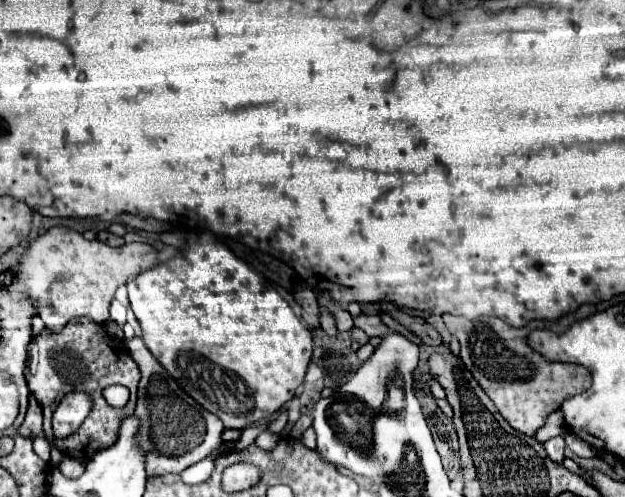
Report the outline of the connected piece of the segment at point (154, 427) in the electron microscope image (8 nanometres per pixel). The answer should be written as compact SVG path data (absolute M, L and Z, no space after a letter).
M131 339L127 349L133 361L141 369L139 381L139 399L135 407L135 417L139 419L137 445L145 453L145 469L147 477L161 477L169 473L181 473L189 465L205 459L213 451L217 451L223 441L223 423L217 415L205 411L191 395L187 395L177 381L159 365L159 361L151 355L141 339Z

